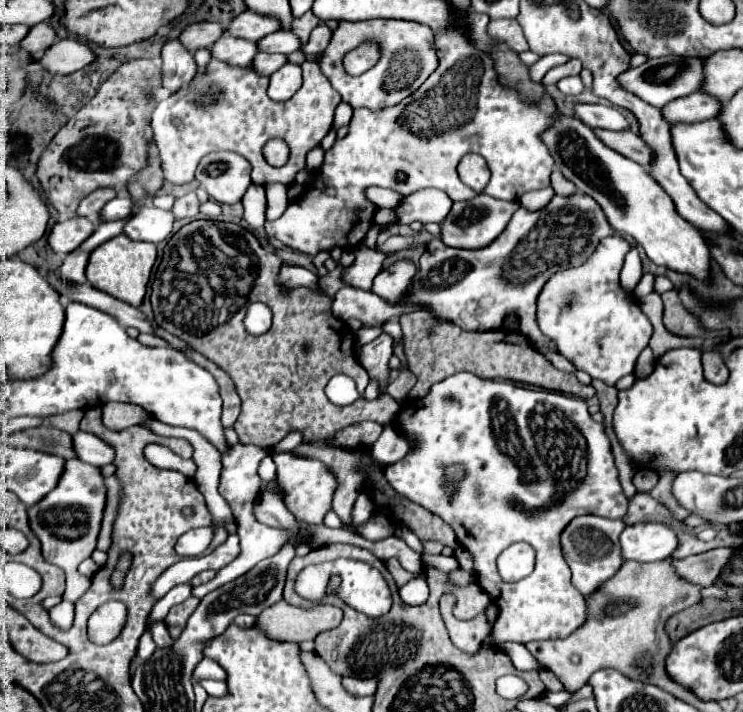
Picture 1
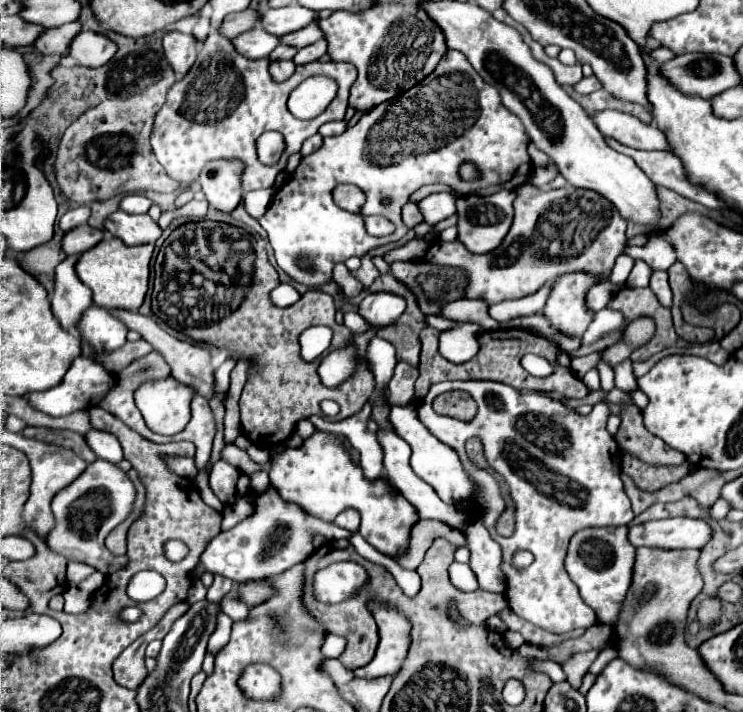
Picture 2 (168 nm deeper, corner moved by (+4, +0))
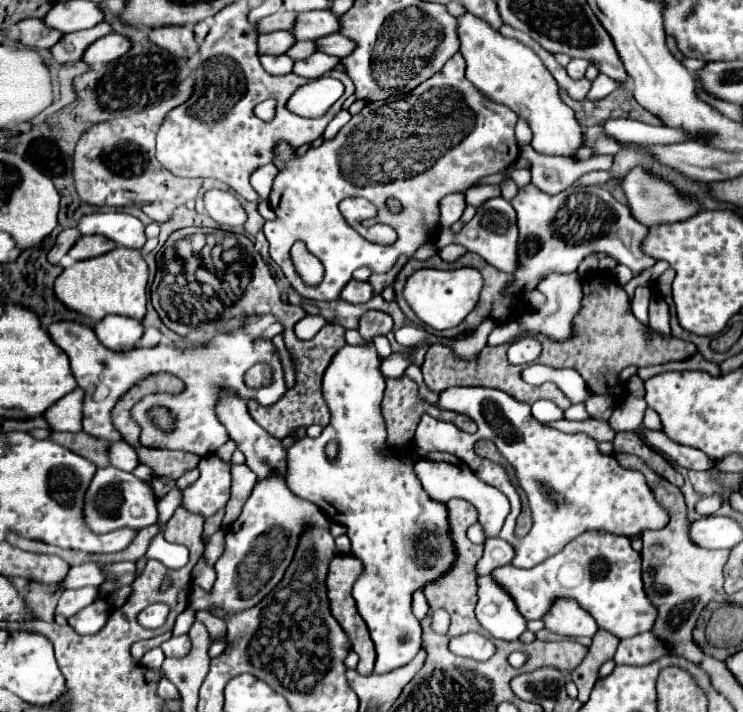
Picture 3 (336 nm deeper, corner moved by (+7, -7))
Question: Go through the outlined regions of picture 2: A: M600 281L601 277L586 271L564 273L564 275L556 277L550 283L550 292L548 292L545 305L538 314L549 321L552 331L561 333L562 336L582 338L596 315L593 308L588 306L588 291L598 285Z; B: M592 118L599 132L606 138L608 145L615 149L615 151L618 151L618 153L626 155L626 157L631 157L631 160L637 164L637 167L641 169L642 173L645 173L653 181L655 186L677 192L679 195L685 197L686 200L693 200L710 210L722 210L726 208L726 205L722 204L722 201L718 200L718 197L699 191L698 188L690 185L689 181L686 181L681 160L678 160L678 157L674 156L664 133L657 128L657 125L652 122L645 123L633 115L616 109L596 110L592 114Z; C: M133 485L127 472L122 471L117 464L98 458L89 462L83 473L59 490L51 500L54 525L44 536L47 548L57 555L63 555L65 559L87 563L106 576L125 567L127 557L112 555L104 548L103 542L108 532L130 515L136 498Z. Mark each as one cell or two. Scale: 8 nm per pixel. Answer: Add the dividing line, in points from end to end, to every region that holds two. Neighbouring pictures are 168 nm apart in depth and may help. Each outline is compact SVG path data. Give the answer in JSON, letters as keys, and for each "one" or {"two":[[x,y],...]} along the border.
{"A":"one","B":{"two":[[606,138],[610,136],[621,143],[635,148],[669,150]]},"C":"one"}

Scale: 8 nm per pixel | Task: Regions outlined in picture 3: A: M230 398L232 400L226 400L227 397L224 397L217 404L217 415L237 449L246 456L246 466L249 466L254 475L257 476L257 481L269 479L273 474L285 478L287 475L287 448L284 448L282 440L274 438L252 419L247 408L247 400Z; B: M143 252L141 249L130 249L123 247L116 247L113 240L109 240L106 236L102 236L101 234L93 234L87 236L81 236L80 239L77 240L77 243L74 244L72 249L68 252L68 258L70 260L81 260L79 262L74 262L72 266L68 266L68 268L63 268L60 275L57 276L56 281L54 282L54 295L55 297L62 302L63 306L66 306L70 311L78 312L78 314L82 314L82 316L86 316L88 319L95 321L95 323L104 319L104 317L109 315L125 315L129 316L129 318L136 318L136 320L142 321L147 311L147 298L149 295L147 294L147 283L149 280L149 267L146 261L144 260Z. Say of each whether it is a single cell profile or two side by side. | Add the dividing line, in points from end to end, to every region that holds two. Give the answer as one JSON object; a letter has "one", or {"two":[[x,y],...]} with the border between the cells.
{"A":"one","B":{"two":[[116,248],[102,255],[81,261]]}}

